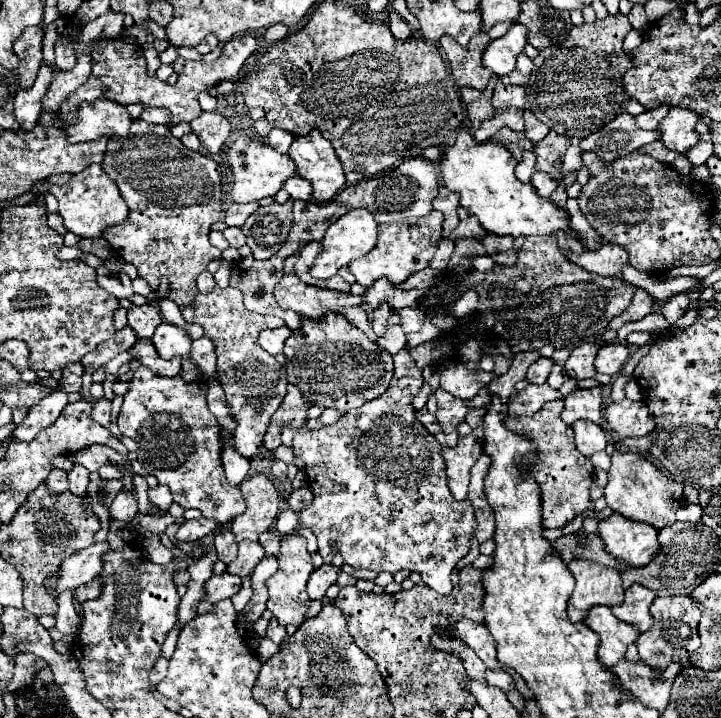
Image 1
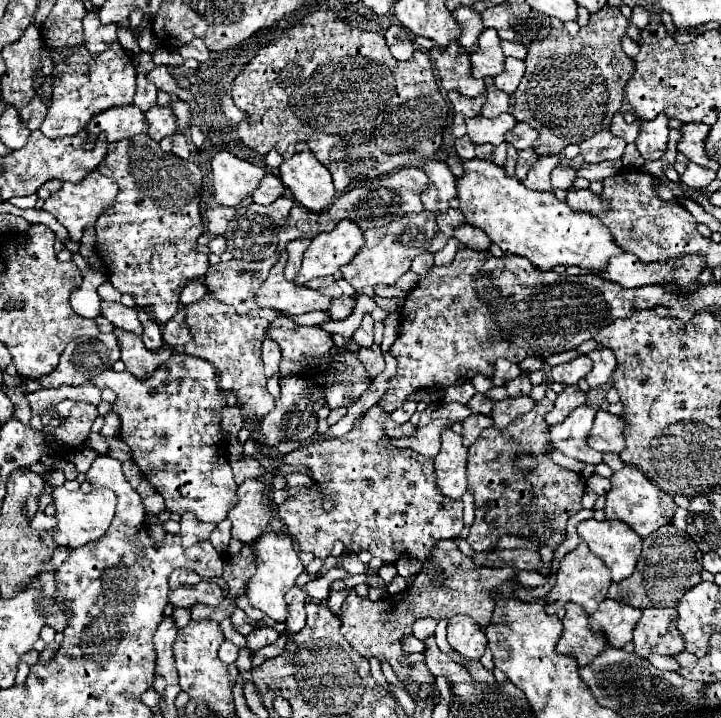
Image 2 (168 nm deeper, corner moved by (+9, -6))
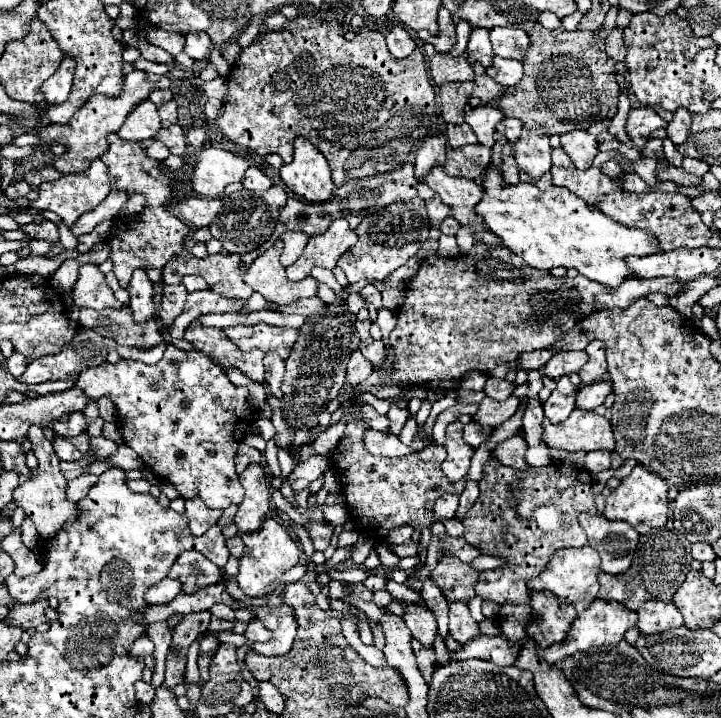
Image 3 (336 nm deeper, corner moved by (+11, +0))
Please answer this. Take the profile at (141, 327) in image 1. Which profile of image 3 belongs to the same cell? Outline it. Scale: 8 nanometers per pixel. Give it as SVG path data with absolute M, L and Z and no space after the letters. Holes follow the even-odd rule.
M83 265L79 269L79 279L73 287L73 303L77 307L91 307L97 311L125 307L115 299L113 291L105 283L105 275L97 269L97 265Z

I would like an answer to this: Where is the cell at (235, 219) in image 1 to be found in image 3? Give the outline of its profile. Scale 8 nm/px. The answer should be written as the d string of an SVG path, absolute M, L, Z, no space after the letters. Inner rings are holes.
M189 197L181 201L181 219L191 227L209 227L215 215L219 213L223 201L221 199L199 199Z

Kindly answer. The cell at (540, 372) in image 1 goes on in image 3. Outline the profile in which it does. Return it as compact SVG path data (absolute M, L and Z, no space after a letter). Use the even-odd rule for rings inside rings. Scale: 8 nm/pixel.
M489 377L485 383L485 393L497 401L505 401L507 397L511 397L511 393L515 391L515 383L507 381L507 379L497 379L497 377Z

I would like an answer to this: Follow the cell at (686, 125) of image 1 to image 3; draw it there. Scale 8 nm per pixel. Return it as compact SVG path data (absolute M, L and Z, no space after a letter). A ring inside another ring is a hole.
M641 107L641 109L631 109L627 117L627 135L631 137L635 147L645 147L649 141L649 135L657 129L665 129L667 121L663 121L653 109Z

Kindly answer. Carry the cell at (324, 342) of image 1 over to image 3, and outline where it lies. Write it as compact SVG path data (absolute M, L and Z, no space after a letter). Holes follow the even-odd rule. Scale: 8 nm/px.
M257 323L253 327L229 327L225 329L227 337L239 345L239 349L253 349L261 347L263 351L275 349L283 359L289 357L289 351L293 343L299 337L299 329L287 329L287 327L273 327L267 323Z

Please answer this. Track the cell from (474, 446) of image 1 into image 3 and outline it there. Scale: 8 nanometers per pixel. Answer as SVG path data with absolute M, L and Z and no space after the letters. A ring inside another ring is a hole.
M461 421L447 425L447 441L445 441L447 459L441 463L441 469L443 469L443 475L447 477L449 483L465 479L473 451L475 451L473 447L469 447L463 441L461 435L463 435L463 423Z

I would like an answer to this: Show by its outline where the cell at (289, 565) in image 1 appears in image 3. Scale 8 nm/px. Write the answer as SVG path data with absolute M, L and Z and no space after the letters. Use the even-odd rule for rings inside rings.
M275 519L265 521L265 525L261 525L257 533L243 535L243 543L245 543L245 553L239 561L241 575L237 577L237 583L247 597L265 597L269 585L273 585L285 571L289 571L299 563L301 553L297 549L297 543L289 537L287 529Z

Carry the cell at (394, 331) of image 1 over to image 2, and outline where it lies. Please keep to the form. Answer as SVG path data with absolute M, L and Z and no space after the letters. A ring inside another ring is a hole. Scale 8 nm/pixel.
M379 345L357 349L357 359L361 361L361 365L367 371L367 377L371 377L371 379L375 379L385 369L385 361L383 361L383 353L381 353Z

